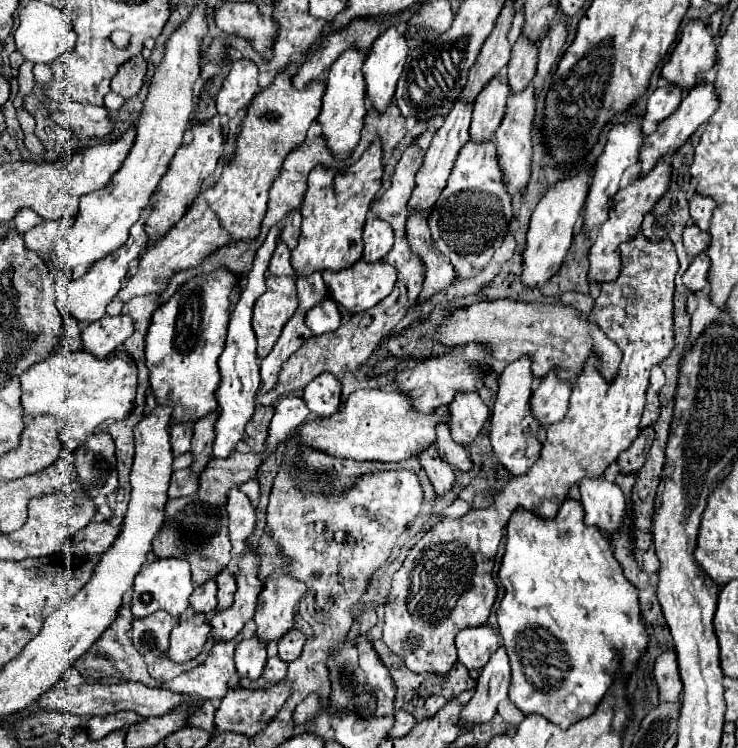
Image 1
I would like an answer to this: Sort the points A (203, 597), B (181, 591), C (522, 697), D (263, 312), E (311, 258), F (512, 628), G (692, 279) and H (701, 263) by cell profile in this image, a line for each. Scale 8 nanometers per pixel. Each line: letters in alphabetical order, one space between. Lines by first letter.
A
B
C F
D
E
G H

